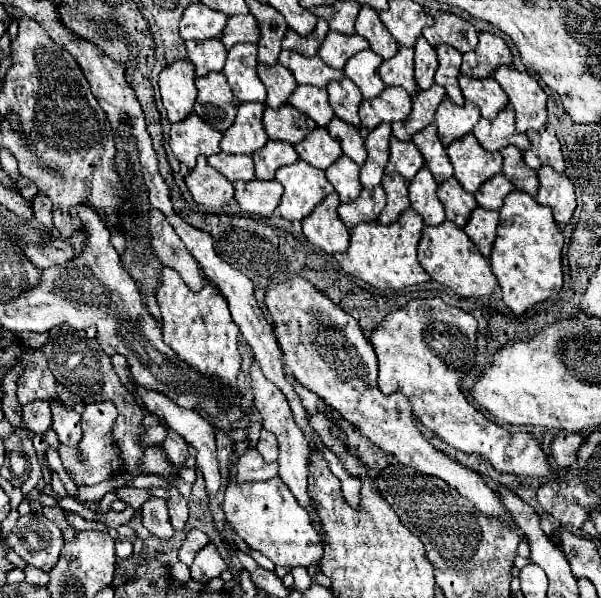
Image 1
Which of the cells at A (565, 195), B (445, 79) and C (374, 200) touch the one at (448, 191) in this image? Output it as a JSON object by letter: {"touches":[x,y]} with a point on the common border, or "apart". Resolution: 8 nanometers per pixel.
{"A":"apart","B":"apart","C":"apart"}

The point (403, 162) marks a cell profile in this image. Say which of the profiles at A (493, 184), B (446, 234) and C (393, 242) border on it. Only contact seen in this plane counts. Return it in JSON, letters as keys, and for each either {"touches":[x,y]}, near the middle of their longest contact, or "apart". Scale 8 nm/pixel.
{"A":"apart","B":"apart","C":"apart"}

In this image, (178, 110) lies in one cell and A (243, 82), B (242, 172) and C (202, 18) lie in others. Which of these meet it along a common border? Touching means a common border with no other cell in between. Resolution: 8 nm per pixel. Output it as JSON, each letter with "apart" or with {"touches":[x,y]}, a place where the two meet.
{"A":"apart","B":"apart","C":"apart"}

